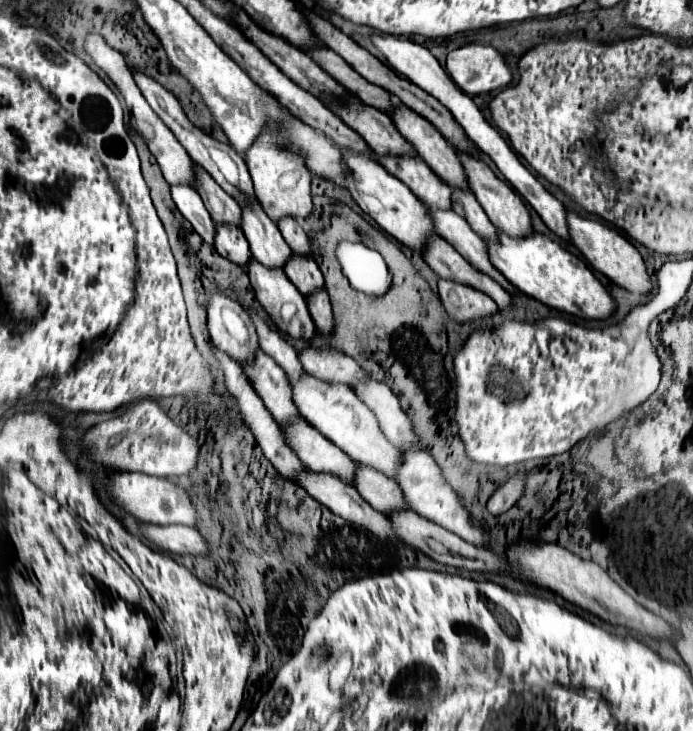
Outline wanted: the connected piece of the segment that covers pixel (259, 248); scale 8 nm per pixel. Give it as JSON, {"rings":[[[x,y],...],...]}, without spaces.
{"rings":[[[242,193],[242,199],[242,231],[250,243],[252,257],[270,267],[284,267],[286,257],[290,257],[290,247],[286,245],[278,225],[274,225],[266,215],[258,197],[246,197]]]}

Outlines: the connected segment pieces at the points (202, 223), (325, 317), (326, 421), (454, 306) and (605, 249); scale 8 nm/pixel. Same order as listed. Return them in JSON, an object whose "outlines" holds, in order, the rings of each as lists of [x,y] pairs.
{"outlines":[[[[172,185],[172,199],[178,211],[192,223],[206,243],[214,243],[214,221],[204,207],[200,195],[190,185]]],[[[316,289],[306,297],[308,311],[316,323],[316,327],[322,333],[328,333],[332,329],[332,309],[330,309],[330,299],[326,289]]],[[[302,371],[298,379],[288,377],[288,383],[292,401],[296,403],[300,415],[326,439],[338,445],[346,455],[350,455],[350,459],[366,461],[366,465],[374,465],[378,471],[388,473],[388,477],[396,475],[396,469],[400,465],[400,451],[390,441],[386,441],[374,413],[356,397],[350,385],[324,381],[308,371]]],[[[440,279],[438,293],[440,293],[440,299],[442,299],[448,315],[456,321],[482,319],[498,309],[490,295],[486,295],[480,289],[474,289],[470,285],[458,283],[458,281]]],[[[566,209],[566,221],[572,243],[578,247],[578,251],[590,261],[594,269],[604,273],[608,279],[612,279],[616,285],[632,291],[632,293],[646,293],[650,289],[650,279],[642,261],[642,255],[638,253],[636,245],[632,245],[624,235],[620,235],[616,229],[608,227],[606,223],[590,217],[580,215],[572,209]]]]}

